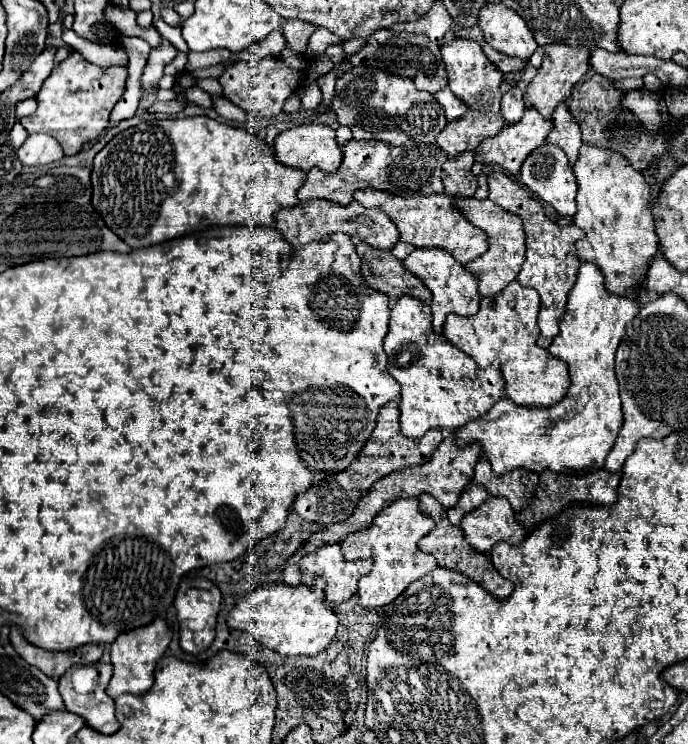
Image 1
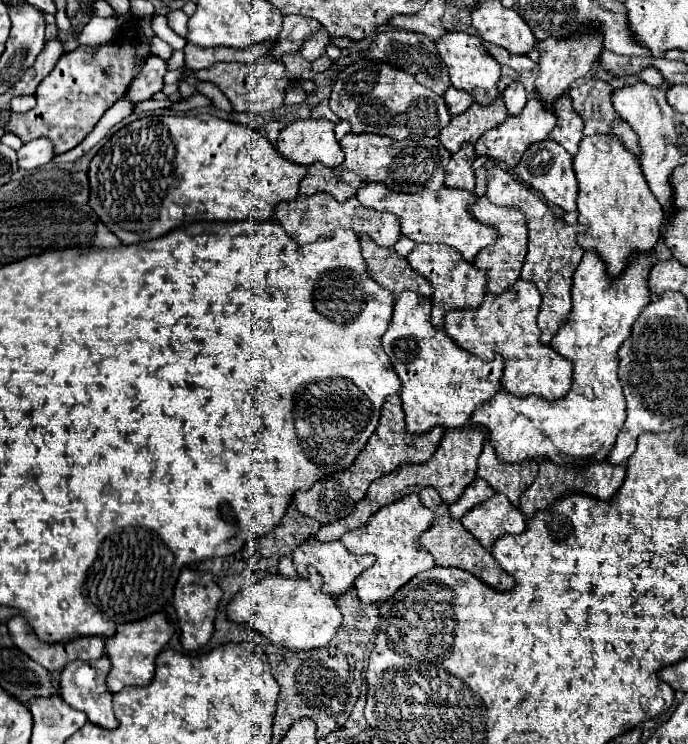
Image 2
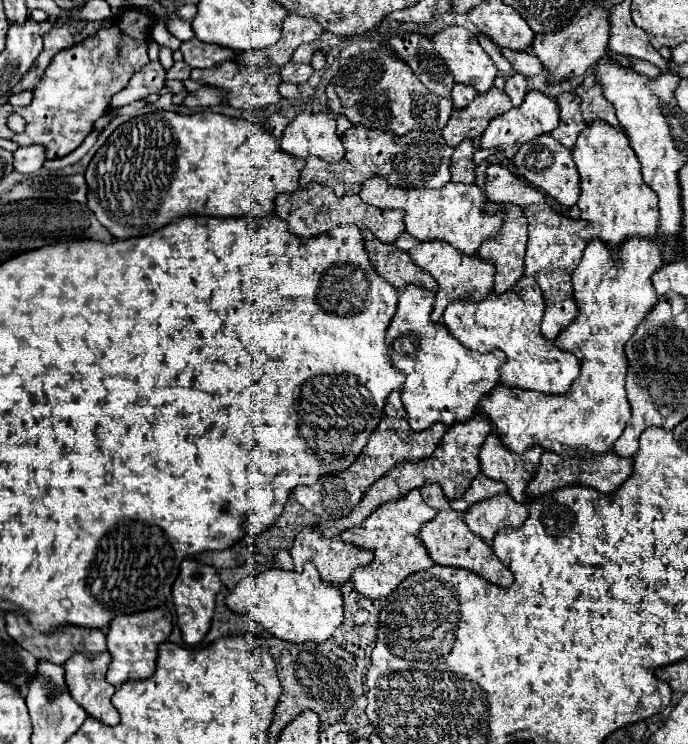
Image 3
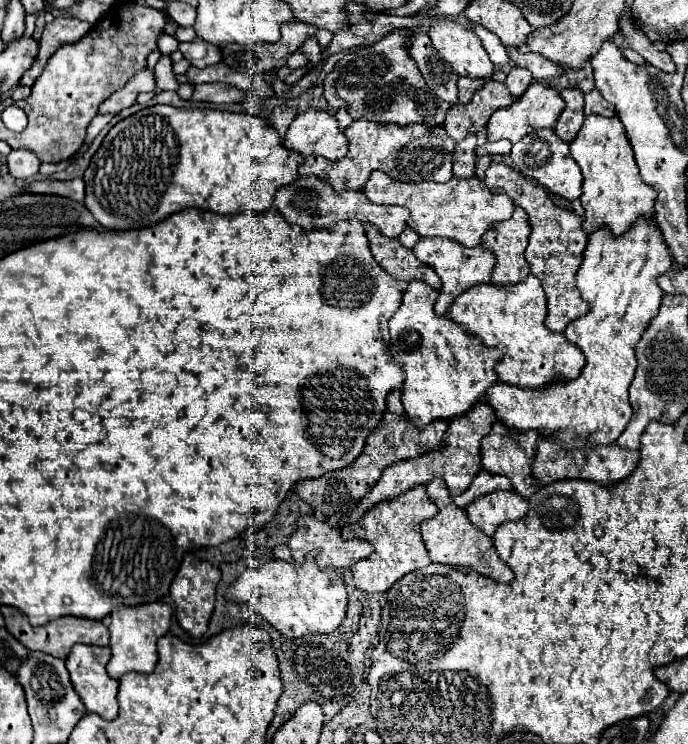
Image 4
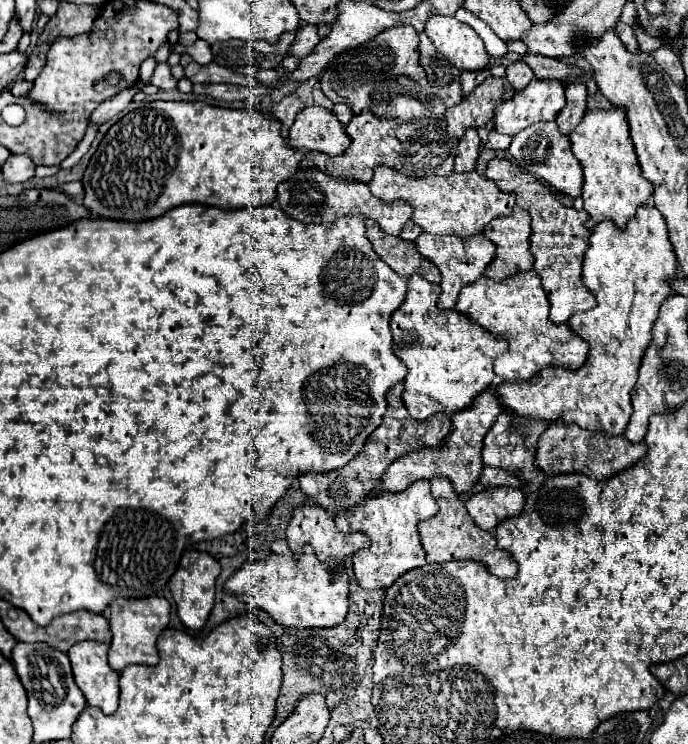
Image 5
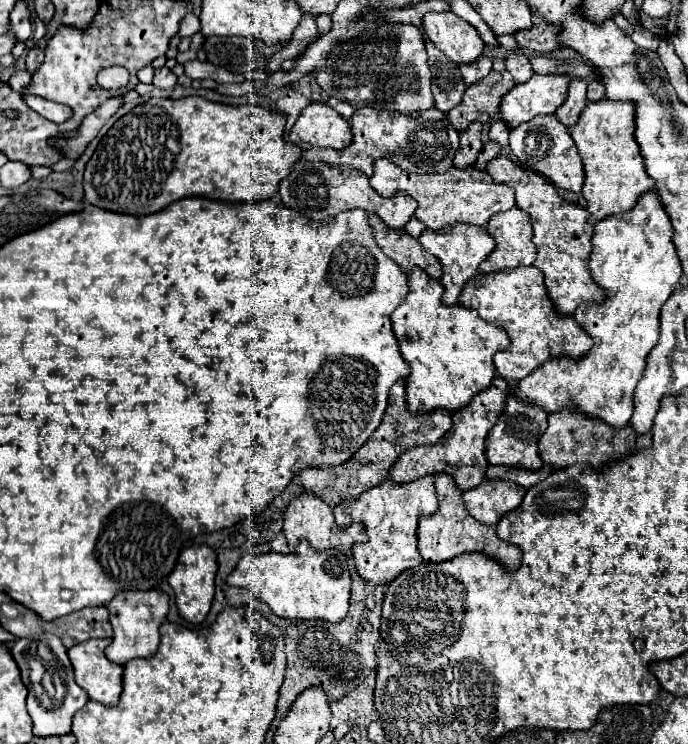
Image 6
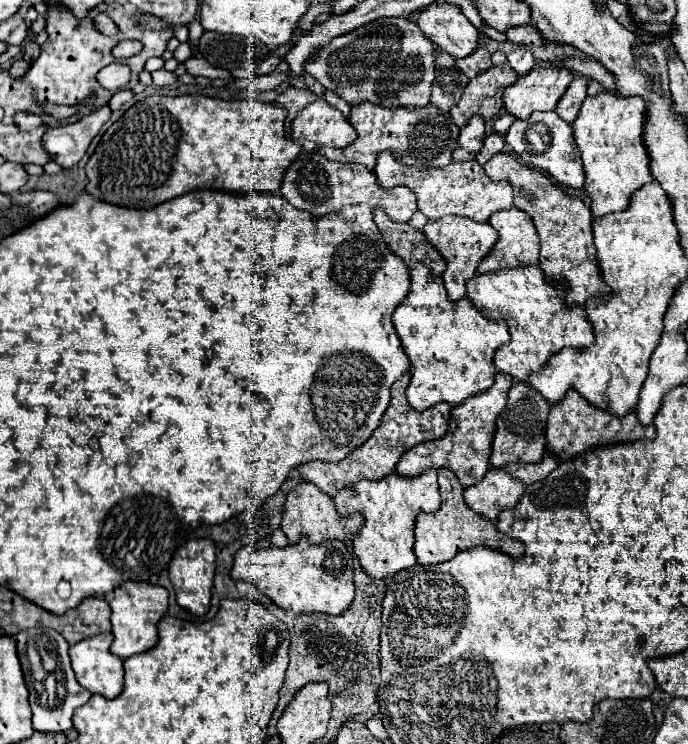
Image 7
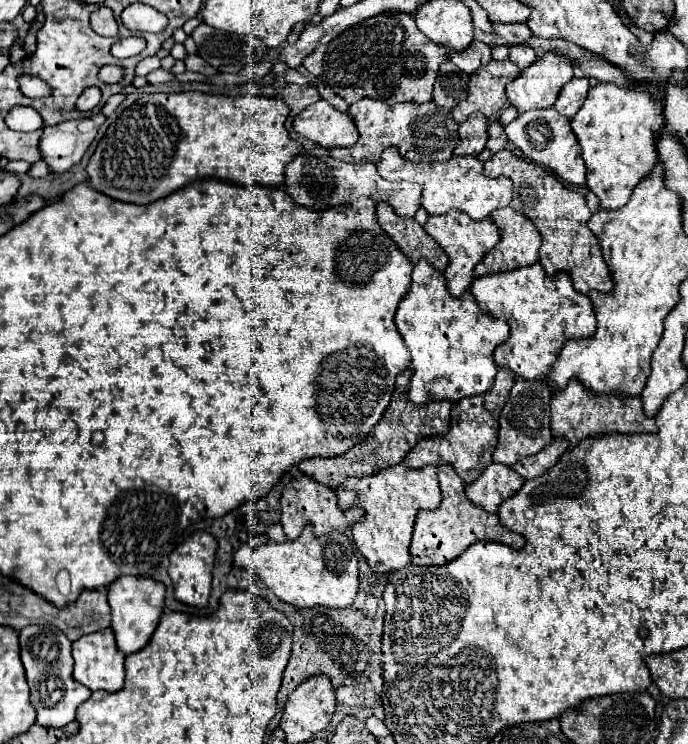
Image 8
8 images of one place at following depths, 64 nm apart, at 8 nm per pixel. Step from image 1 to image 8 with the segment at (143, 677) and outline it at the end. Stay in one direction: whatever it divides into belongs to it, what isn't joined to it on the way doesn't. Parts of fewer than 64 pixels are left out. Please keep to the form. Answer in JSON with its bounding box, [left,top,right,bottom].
[108,578,166,654]

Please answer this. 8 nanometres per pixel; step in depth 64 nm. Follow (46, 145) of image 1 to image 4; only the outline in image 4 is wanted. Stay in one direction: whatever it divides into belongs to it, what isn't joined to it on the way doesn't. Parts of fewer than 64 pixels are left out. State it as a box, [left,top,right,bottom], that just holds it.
[8,150,40,178]

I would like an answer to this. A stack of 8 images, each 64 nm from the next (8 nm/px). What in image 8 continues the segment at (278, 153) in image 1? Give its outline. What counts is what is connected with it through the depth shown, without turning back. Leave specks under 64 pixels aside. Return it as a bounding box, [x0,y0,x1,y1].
[294,100,358,148]

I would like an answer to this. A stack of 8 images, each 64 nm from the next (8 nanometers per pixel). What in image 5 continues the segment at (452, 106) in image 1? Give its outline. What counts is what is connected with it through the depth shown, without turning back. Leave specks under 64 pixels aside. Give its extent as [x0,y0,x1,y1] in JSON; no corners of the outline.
[460,70,490,96]

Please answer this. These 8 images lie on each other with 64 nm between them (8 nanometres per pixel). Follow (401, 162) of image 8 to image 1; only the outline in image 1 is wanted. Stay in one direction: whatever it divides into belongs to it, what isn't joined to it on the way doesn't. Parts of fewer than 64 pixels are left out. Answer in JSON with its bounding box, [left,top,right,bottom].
[354,188,488,264]

